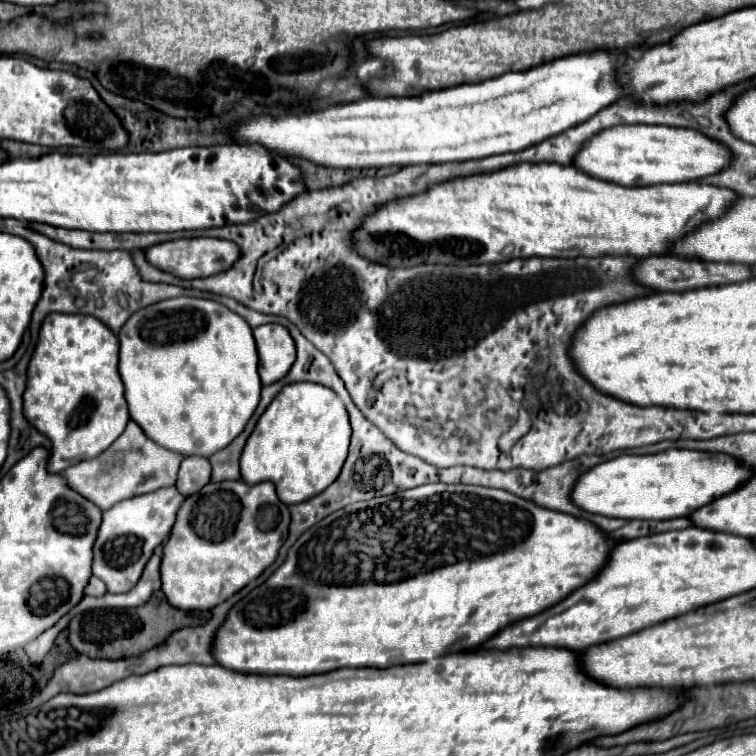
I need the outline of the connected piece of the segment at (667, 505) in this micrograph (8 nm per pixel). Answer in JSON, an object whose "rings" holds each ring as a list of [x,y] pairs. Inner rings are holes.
{"rings":[[[677,449],[677,451],[663,451],[655,455],[621,455],[611,461],[599,463],[597,467],[583,473],[571,493],[571,499],[575,505],[589,513],[599,513],[607,517],[621,517],[621,519],[677,519],[677,517],[689,517],[699,507],[715,501],[719,495],[737,489],[741,481],[747,481],[751,475],[749,469],[741,469],[737,461],[733,461],[727,453],[703,453],[703,451],[689,451],[689,449]]]}

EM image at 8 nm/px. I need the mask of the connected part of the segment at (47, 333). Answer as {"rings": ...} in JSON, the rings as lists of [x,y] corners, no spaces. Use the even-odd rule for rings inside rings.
{"rings":[[[65,313],[45,317],[27,369],[23,413],[53,443],[49,473],[61,473],[75,461],[97,457],[125,431],[129,411],[117,363],[119,339],[95,317]]]}

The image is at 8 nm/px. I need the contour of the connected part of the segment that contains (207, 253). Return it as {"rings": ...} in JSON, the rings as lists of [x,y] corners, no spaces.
{"rings":[[[195,237],[195,239],[177,239],[167,241],[149,247],[147,259],[159,267],[161,271],[167,271],[171,275],[177,275],[179,279],[197,279],[197,277],[211,277],[217,273],[223,273],[223,269],[231,269],[233,263],[239,257],[237,245],[223,239],[209,239],[209,237]]]}

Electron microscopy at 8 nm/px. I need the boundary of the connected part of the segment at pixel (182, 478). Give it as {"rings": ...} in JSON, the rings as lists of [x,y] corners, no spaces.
{"rings":[[[185,457],[179,469],[177,489],[183,497],[189,497],[189,493],[197,493],[197,489],[203,489],[211,481],[211,465],[205,457]]]}

